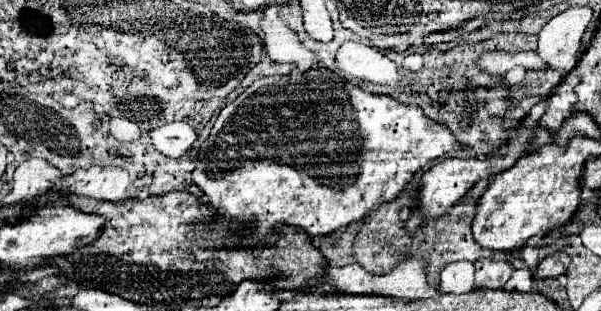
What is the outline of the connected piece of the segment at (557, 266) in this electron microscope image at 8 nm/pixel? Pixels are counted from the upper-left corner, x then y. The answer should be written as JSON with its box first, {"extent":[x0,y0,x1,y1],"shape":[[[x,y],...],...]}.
{"extent":[533,252,569,280],"shape":[[[557,252],[547,256],[545,260],[539,262],[537,270],[533,272],[535,280],[545,280],[545,278],[559,278],[561,274],[565,274],[565,270],[569,268],[569,256],[565,252]]]}

